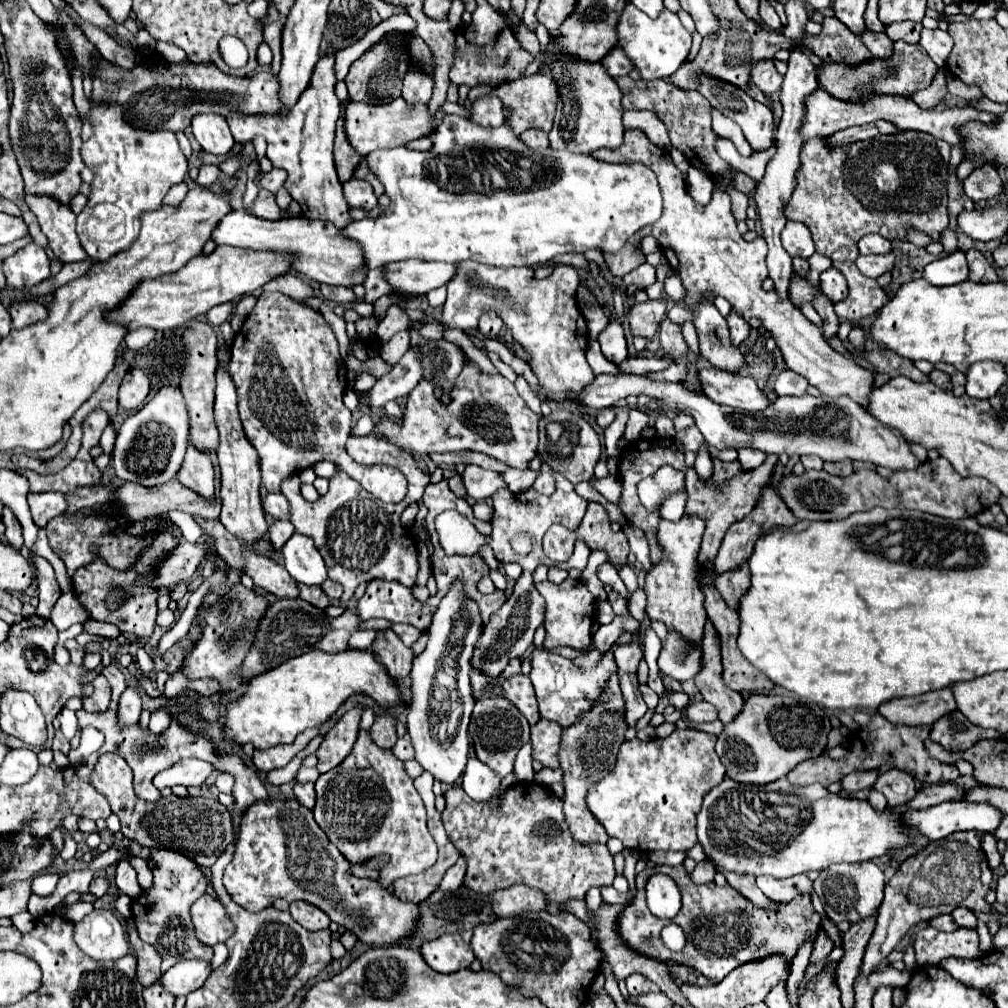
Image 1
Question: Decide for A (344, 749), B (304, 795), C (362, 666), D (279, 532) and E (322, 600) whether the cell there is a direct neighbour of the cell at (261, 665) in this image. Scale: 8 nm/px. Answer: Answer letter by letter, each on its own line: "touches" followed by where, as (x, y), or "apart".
A: apart
B: apart
C: touches (297, 656)
D: apart
E: touches (310, 603)

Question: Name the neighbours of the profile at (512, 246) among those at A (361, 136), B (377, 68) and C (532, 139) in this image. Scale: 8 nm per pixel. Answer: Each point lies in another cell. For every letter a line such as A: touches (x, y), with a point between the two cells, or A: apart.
A: touches (383, 148)
B: apart
C: touches (532, 148)

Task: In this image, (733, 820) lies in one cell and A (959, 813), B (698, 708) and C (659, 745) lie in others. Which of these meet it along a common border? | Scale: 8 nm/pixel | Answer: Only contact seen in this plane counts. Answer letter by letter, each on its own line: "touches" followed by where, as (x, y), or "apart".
A: touches (903, 825)
B: apart
C: touches (701, 806)

